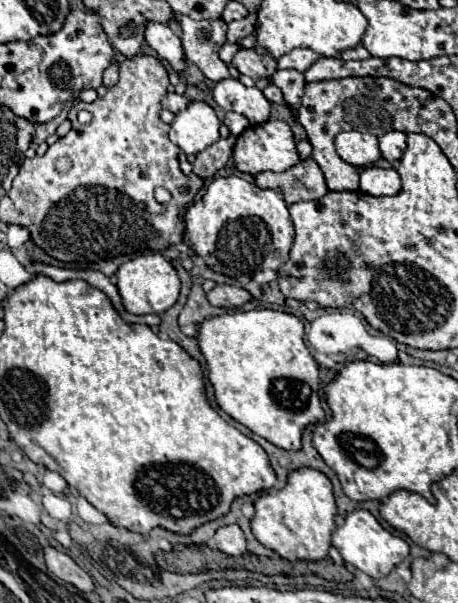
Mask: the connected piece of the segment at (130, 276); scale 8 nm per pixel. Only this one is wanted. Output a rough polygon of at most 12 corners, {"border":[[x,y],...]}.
{"border":[[158,252],[118,268],[130,314],[160,314],[178,300],[180,278]]}

